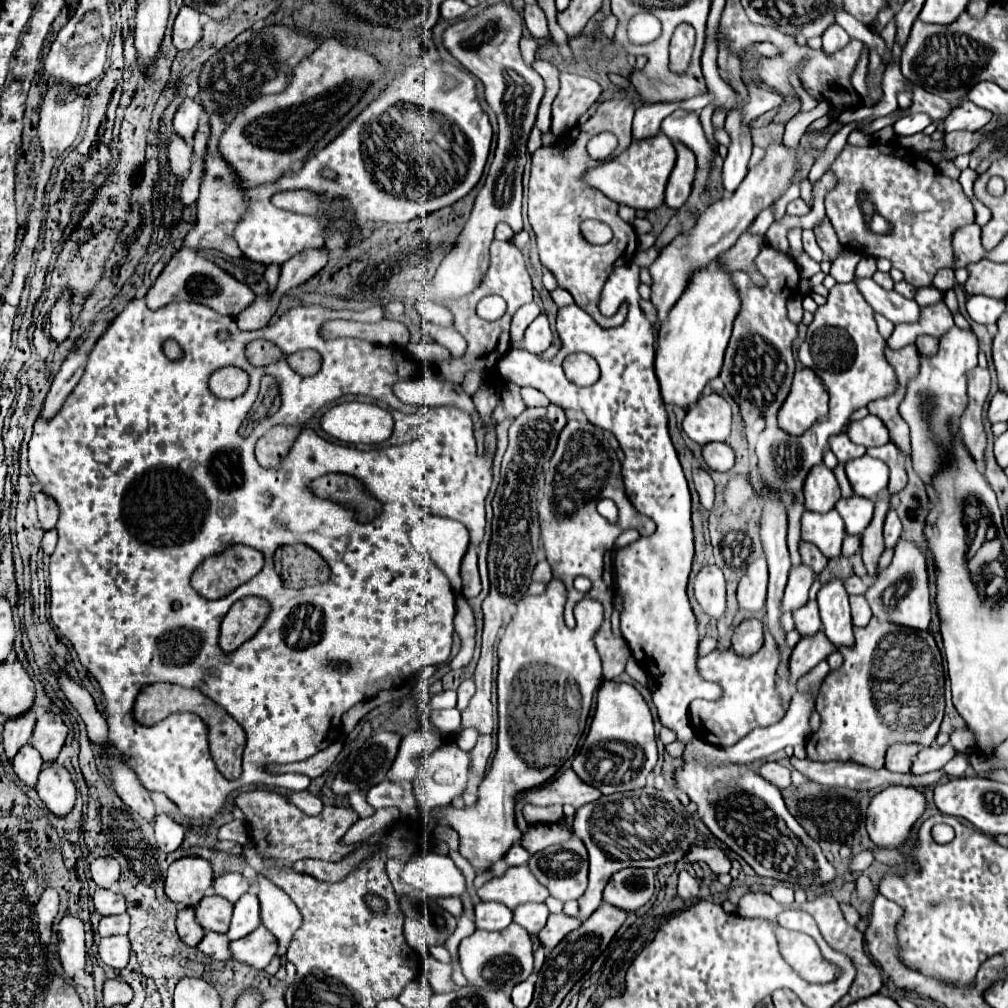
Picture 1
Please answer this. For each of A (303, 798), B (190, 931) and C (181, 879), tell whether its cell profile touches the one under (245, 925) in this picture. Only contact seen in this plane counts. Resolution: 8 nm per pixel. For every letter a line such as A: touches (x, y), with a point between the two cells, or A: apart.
A: apart
B: apart
C: apart

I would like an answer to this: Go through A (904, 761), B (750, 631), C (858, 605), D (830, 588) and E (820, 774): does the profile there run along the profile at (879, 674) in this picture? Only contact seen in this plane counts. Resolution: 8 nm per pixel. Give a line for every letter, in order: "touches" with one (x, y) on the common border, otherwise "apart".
A: touches (896, 742)
B: apart
C: touches (864, 625)
D: touches (853, 640)
E: touches (846, 760)

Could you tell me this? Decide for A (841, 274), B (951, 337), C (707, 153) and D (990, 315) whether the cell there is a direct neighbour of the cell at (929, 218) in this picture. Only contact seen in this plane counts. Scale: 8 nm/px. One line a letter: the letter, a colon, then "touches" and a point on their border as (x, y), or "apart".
A: touches (854, 249)
B: apart
C: apart
D: apart

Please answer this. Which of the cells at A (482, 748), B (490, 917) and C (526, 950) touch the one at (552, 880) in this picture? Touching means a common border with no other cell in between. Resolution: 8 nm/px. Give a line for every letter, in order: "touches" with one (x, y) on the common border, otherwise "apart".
A: apart
B: apart
C: apart

